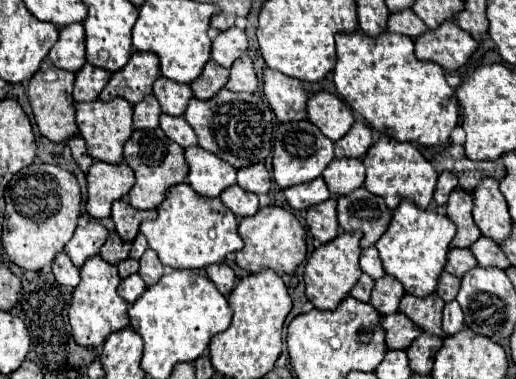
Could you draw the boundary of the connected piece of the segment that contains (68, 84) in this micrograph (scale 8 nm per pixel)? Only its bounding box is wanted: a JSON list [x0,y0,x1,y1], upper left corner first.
[28,68,78,142]

